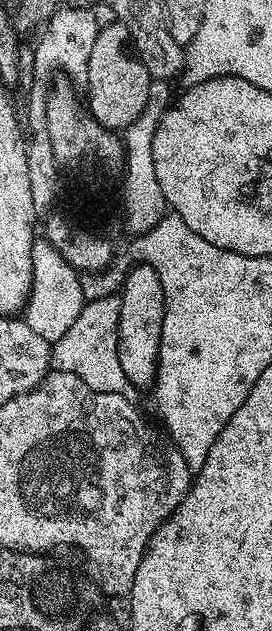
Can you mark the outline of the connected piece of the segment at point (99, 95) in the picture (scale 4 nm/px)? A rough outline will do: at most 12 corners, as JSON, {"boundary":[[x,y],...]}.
{"boundary":[[122,23],[99,26],[85,106],[115,133],[144,113],[151,81]]}

